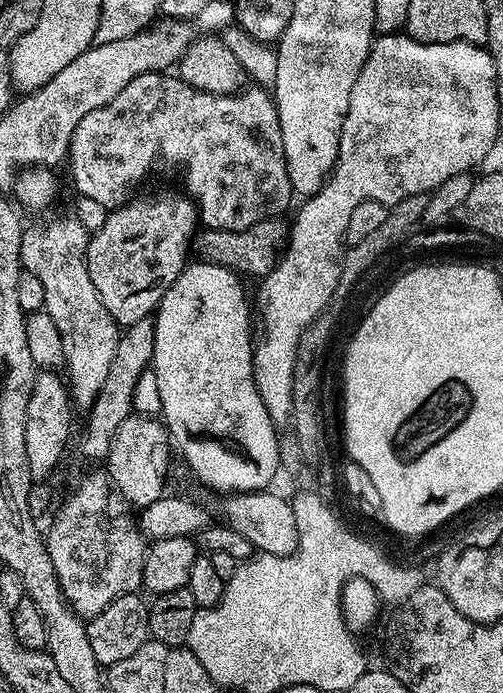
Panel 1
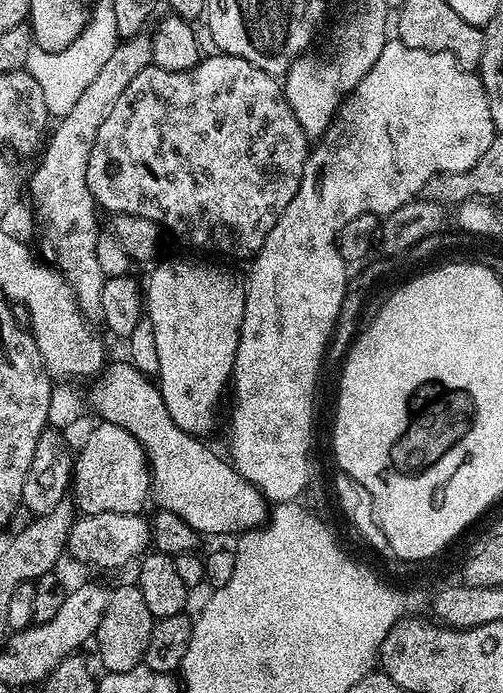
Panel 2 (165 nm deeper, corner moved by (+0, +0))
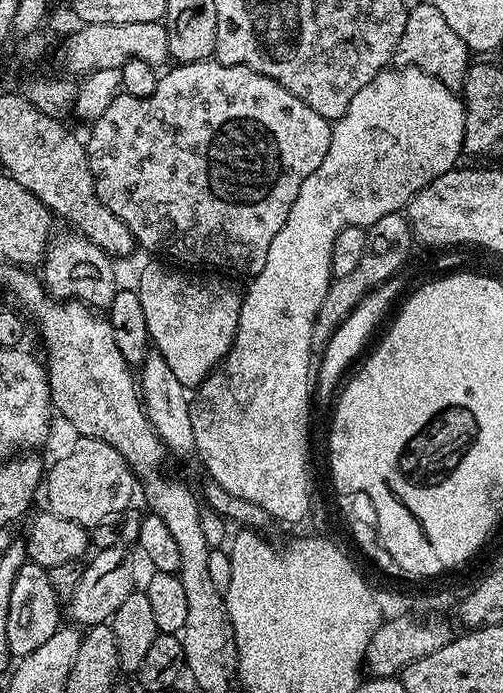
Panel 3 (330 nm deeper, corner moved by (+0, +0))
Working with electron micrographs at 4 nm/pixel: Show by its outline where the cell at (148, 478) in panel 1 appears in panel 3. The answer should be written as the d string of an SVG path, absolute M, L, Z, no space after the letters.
M93 436L73 439L72 449L46 472L46 492L48 488L47 511L58 514L70 522L78 522L82 527L92 529L102 518L126 510L132 503L132 495L137 495L138 481L132 474L131 466L105 440Z

